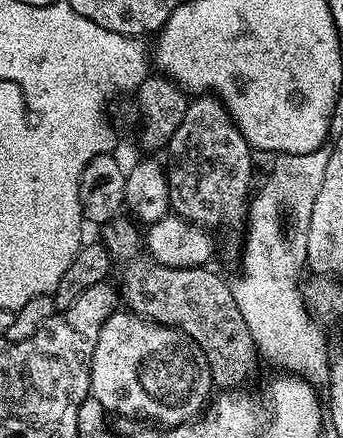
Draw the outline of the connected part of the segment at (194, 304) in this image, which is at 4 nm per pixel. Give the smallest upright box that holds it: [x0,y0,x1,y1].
[101,217,261,389]

